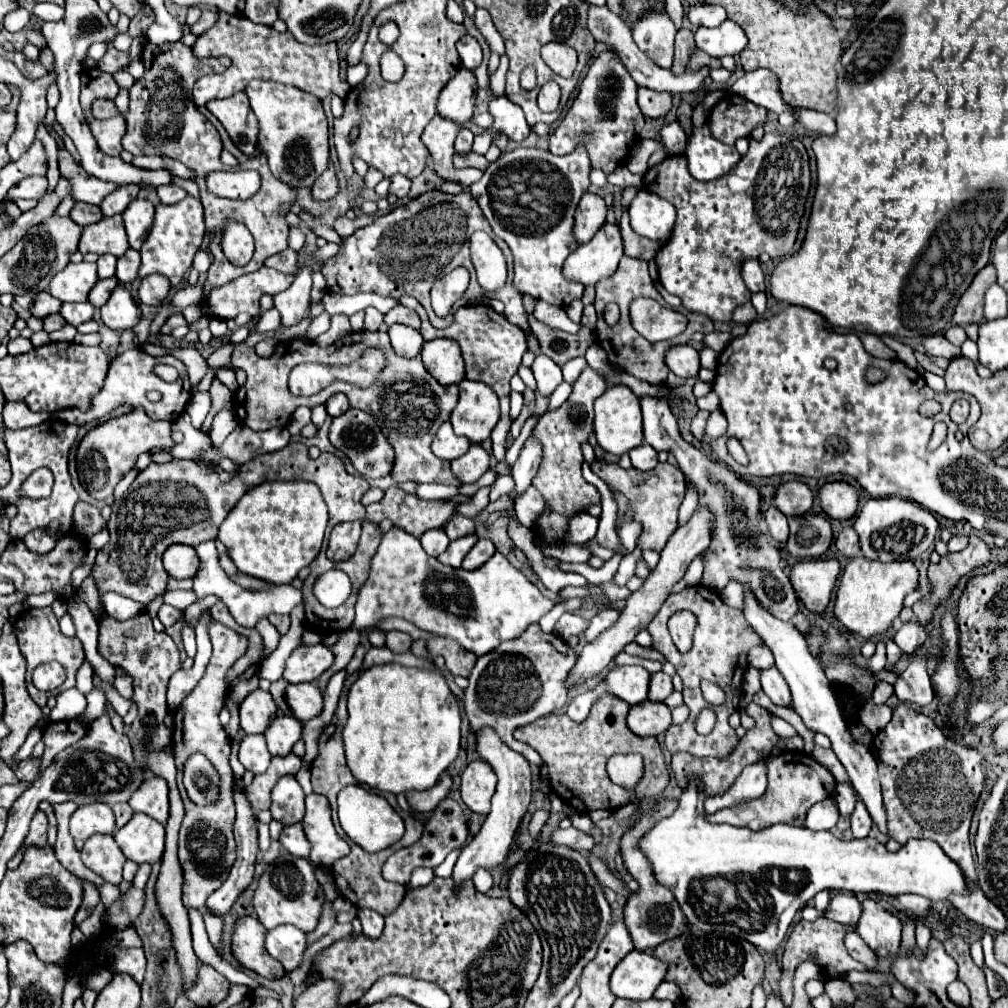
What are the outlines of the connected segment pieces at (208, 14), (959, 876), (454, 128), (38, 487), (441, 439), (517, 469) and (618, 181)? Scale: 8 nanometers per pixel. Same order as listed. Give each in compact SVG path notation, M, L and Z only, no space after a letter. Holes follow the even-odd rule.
M202 10L202 16L200 16L200 20L196 22L196 24L192 24L190 26L190 32L194 34L194 36L200 36L202 32L206 32L210 26L214 26L214 22L218 20L218 14L214 12L214 10Z
M688 786L688 788L682 792L680 804L678 804L678 808L674 810L674 814L670 814L670 816L666 816L666 818L662 818L660 822L656 822L656 826L650 828L650 830L640 838L640 850L642 850L642 852L646 854L646 858L650 860L652 870L654 870L654 878L656 878L662 886L666 886L666 888L672 890L672 894L674 894L674 898L678 900L678 904L680 904L682 912L684 912L684 916L686 916L688 922L690 922L692 926L696 926L698 930L716 928L718 924L724 922L724 920L722 920L722 914L724 914L724 912L728 912L728 910L738 910L738 912L742 914L742 918L752 920L752 926L742 926L742 928L740 928L740 936L746 938L746 940L752 942L752 944L758 944L758 948L762 948L766 954L774 956L774 954L776 954L776 948L778 948L778 944L784 940L784 936L786 936L786 932L788 932L788 928L790 928L790 924L792 924L796 912L802 910L802 906L806 906L820 890L832 888L832 890L846 890L846 892L880 892L880 894L888 894L888 896L898 896L898 894L910 892L910 894L924 896L924 898L932 900L934 904L948 902L948 898L950 898L952 894L968 894L968 892L970 892L968 880L966 880L962 868L960 868L952 858L948 858L948 856L944 854L944 850L942 850L934 840L910 838L898 852L886 852L884 844L880 844L880 842L876 842L876 840L872 840L872 838L844 842L844 840L838 840L832 832L814 832L814 830L808 830L808 828L796 828L796 826L788 826L788 824L774 824L774 826L764 828L764 830L758 830L758 832L754 832L754 830L750 830L750 828L736 828L736 826L730 826L730 824L710 824L710 822L706 820L704 796L702 796L700 790L702 790L700 786ZM718 878L726 878L726 880L730 880L730 882L736 886L736 896L738 896L738 900L736 900L736 906L734 906L734 908L720 908L720 904L718 904Z
M434 116L434 120L430 120L430 124L424 128L422 134L422 142L426 144L426 148L432 154L436 172L446 178L446 180L458 180L462 184L474 184L482 178L482 170L472 170L472 168L464 168L464 170L456 170L452 166L452 156L454 156L454 138L456 134L470 124L462 124L458 126L456 122L450 122L442 116Z
M38 468L28 476L22 486L22 496L26 498L46 498L52 490L52 474L46 468Z
M444 422L432 442L432 452L442 458L442 460L454 460L462 454L466 454L466 450L470 448L470 440L460 438L458 434L454 434L450 422Z
M532 434L532 436L524 442L516 464L512 466L512 478L514 478L514 482L516 482L516 490L510 494L512 498L518 496L520 492L524 492L524 490L530 486L534 474L538 472L540 460L542 460L542 446L540 446L540 442L538 442L538 440L534 438L534 434Z
M626 166L614 170L610 176L608 176L608 182L614 184L614 186L620 186L620 188L626 188L626 186L636 186L640 188L642 186L642 176L636 176L636 174L630 174Z

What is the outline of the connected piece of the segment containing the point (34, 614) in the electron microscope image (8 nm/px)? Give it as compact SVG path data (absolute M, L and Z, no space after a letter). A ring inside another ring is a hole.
M50 606L48 608L40 608L40 610L28 610L24 612L18 620L16 620L16 634L18 634L18 646L20 646L20 652L26 656L28 660L28 672L26 672L26 688L32 696L32 700L38 704L38 706L46 706L46 700L50 696L56 696L58 692L66 690L66 688L74 688L76 684L76 672L78 668L82 666L84 662L84 650L82 650L82 642L78 642L78 638L68 638L60 632L60 626L58 626L58 620L54 618ZM46 662L60 662L66 670L66 682L56 688L56 690L50 690L50 692L42 692L38 690L34 684L32 684L32 672L36 666L40 664L46 664Z

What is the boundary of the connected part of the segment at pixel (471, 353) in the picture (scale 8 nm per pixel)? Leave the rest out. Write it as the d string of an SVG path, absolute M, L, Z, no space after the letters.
M408 296L400 298L400 304L404 304L404 306L418 312L418 316L422 320L422 328L419 331L424 336L424 340L432 340L432 338L438 338L438 336L454 338L462 346L462 356L464 356L464 362L466 362L466 378L484 382L498 394L501 416L492 431L492 452L494 452L494 458L498 462L504 460L504 454L506 454L504 442L506 442L506 436L508 436L512 424L512 420L510 420L510 402L508 402L510 378L516 374L516 370L520 366L520 360L522 360L524 352L528 350L526 334L518 326L510 324L502 314L494 312L490 306L484 306L483 303L478 304L478 306L458 308L456 314L454 314L454 322L444 330L438 330L430 324L426 310L420 306L420 302L416 298L408 298Z

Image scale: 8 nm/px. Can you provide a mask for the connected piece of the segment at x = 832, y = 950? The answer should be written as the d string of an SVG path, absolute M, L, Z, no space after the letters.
M800 920L786 946L784 946L784 954L782 954L782 978L780 978L780 996L784 1000L786 1006L790 1006L792 1002L792 978L794 978L794 970L800 962L808 960L812 954L818 956L820 960L820 966L824 968L824 972L828 972L830 978L842 978L846 976L846 972L850 970L866 970L866 966L862 966L860 962L856 962L848 952L846 952L846 946L844 946L844 934L848 932L846 926L840 926L838 922L830 922L830 920L814 920L814 922L806 922L806 920Z

